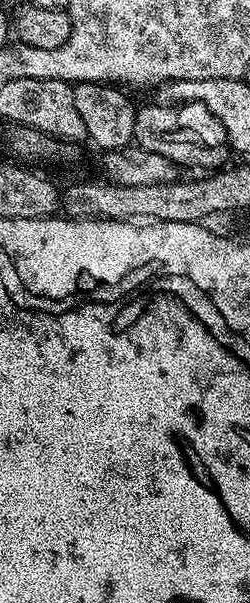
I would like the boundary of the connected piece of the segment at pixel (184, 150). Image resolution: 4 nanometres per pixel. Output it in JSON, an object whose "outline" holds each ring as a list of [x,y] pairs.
{"outline":[[[152,101],[148,107],[140,106],[135,113],[133,133],[134,146],[149,153],[161,153],[161,157],[173,160],[176,165],[183,166],[184,163],[187,167],[215,169],[228,162],[226,159],[229,147],[225,125],[221,125],[221,121],[217,121],[217,117],[200,103],[164,105]]]}

